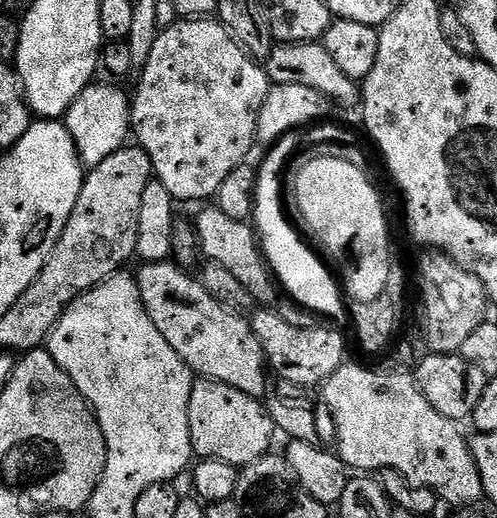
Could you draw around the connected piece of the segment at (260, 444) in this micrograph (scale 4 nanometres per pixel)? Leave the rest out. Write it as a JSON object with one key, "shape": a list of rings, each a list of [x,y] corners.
{"shape":[[[195,381],[192,400],[188,404],[188,428],[192,448],[199,459],[224,460],[239,468],[260,460],[271,453],[270,441],[276,435],[274,419],[259,399],[248,396],[228,384]]]}

